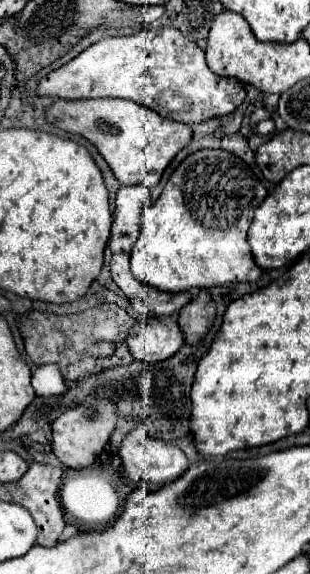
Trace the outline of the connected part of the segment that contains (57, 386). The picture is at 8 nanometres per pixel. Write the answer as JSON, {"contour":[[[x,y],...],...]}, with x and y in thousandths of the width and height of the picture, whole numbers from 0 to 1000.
{"contour":[[[148,634],[129,638],[110,652],[103,652],[103,672],[116,679],[123,690],[142,693],[168,693],[168,690],[194,690],[219,679],[213,662],[194,648],[194,641],[181,634]]]}

